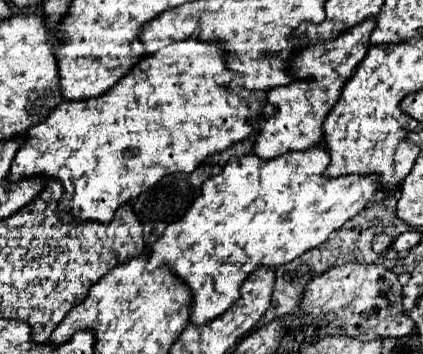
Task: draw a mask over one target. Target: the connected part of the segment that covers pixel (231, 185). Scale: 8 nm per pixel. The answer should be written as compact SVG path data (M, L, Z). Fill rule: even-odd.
M316 146L316 150L306 150L304 154L282 154L272 162L258 160L254 154L240 158L234 156L218 176L212 176L204 182L200 196L194 200L184 218L180 222L172 222L172 226L164 230L152 248L148 248L146 262L150 272L158 266L168 266L186 286L190 286L190 324L204 326L222 316L240 298L242 282L256 268L278 268L324 244L328 236L346 220L380 198L376 176L350 174L340 178L324 178L322 172L328 164L330 154L324 150L324 146Z

